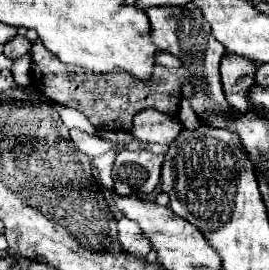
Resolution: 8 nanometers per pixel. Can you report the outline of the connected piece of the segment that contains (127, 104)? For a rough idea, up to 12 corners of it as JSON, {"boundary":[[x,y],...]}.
{"boundary":[[41,41],[33,87],[99,129],[131,131],[153,107],[175,113],[183,67],[153,65],[147,81],[115,71],[67,73]]}

